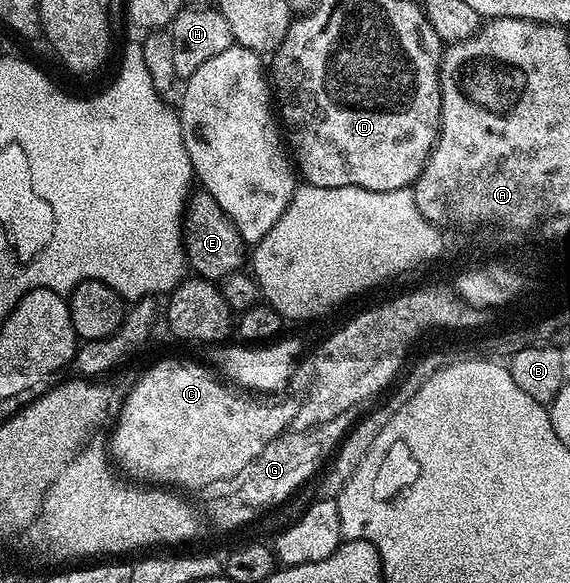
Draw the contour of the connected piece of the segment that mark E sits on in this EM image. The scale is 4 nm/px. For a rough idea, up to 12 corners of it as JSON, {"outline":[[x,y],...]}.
{"outline":[[204,188],[183,210],[196,277],[224,280],[245,262],[242,231]]}

